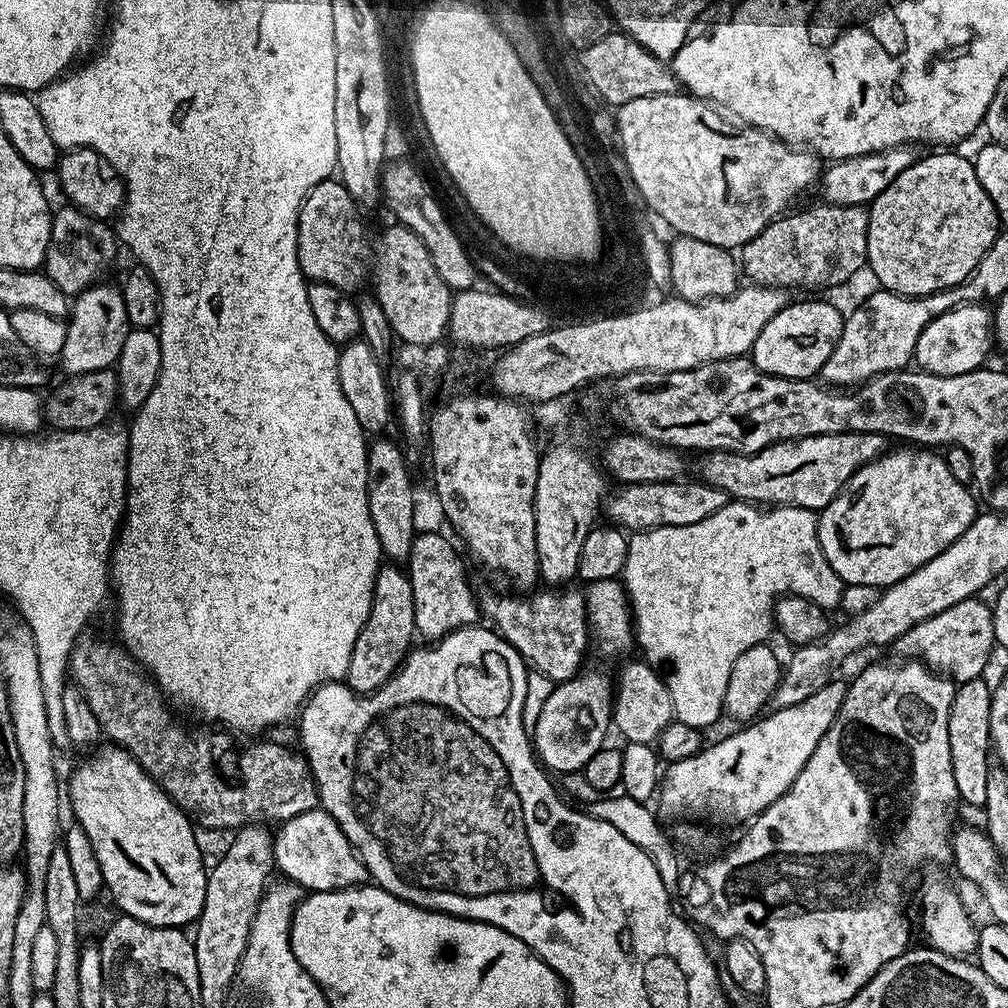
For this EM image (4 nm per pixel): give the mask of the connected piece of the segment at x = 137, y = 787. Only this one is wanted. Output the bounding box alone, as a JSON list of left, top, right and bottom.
[66,746,208,929]

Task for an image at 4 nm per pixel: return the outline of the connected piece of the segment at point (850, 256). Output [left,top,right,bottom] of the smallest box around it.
[739,204,867,290]

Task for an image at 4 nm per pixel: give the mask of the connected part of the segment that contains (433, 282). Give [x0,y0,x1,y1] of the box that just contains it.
[375,222,454,346]

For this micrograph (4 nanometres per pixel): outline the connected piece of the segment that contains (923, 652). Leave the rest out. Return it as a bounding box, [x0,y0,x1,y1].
[894,604,997,682]

